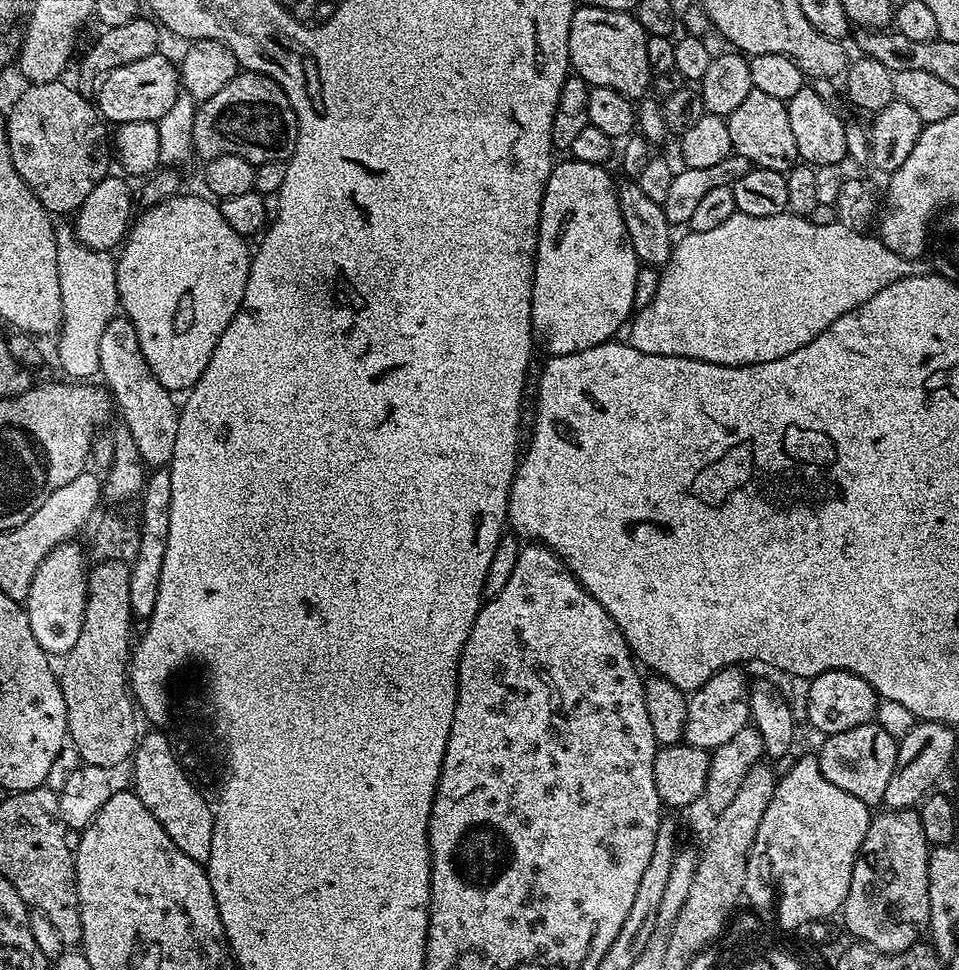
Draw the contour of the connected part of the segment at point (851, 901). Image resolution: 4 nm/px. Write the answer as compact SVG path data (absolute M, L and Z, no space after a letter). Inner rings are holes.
M884 810L881 816L873 815L868 821L866 838L860 847L858 858L854 862L854 870L850 878L850 890L846 894L846 902L842 909L844 924L853 932L857 941L869 944L871 948L876 948L880 952L901 952L906 950L914 943L921 939L920 931L923 933L928 927L928 872L927 872L927 854L930 850L928 839L924 836L920 813L916 810L889 811Z

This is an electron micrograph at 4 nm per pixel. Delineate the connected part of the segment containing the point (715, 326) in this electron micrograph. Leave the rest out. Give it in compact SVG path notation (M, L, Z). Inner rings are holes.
M733 212L726 222L714 226L714 230L702 230L701 232L688 232L684 237L675 241L672 255L667 264L663 265L660 272L658 290L650 302L650 306L639 309L631 317L630 327L627 329L627 343L634 346L634 350L642 350L642 354L654 354L655 356L685 356L691 360L701 360L711 364L721 364L731 368L741 368L747 364L761 364L762 362L774 362L774 358L786 358L786 354L794 354L806 342L818 338L826 326L830 326L842 314L854 310L862 302L866 302L878 290L903 280L906 276L917 275L918 266L916 260L907 260L905 256L899 256L883 239L875 240L872 234L854 233L844 229L835 222L829 224L811 224L811 219L803 215L785 214L771 216L770 218L754 218L750 214Z

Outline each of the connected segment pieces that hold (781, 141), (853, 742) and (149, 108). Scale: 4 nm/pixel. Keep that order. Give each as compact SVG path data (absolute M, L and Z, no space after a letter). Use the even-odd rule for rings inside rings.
M753 90L746 94L746 98L726 117L730 130L730 142L733 153L744 160L752 160L755 167L787 173L797 163L794 136L790 134L790 120L788 106L783 100L771 97L769 94Z
M877 722L859 724L850 730L833 732L823 737L824 745L818 751L818 759L822 774L826 774L829 782L834 782L838 790L846 790L846 794L854 794L863 804L879 805L886 786L890 781L896 762L898 740L892 737Z
M163 51L150 54L150 58L142 58L138 62L130 62L130 66L118 66L113 72L107 73L100 84L100 93L94 96L94 103L101 116L109 125L117 126L128 122L159 122L162 114L174 106L174 98L182 90L180 87L180 74L175 63L172 64L164 57Z

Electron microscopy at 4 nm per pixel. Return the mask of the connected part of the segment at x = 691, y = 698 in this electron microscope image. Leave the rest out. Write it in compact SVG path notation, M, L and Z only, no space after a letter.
M740 666L721 668L701 688L688 696L683 743L711 750L722 746L722 742L730 742L730 738L734 738L738 730L749 727L747 699L750 695L750 683L744 677L744 670Z

